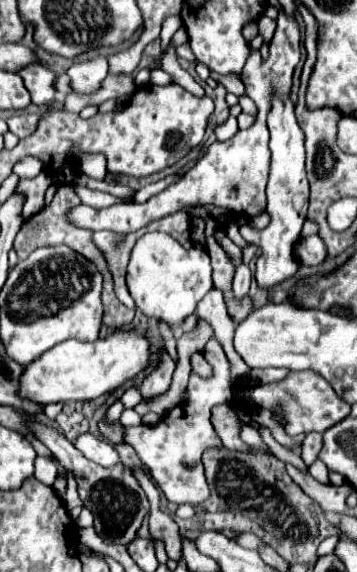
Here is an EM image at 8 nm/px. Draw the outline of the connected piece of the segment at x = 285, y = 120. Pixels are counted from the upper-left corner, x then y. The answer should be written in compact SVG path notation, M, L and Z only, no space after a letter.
M271 96L271 110L269 110L269 132L271 132L271 174L267 184L267 212L271 214L271 222L265 230L251 232L241 228L245 240L251 240L261 248L261 256L255 264L255 278L259 288L271 290L273 286L281 284L283 280L291 278L299 264L293 254L293 246L301 238L301 228L307 218L307 204L309 204L309 182L305 176L305 134L295 118L295 104L285 96Z

